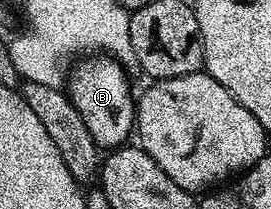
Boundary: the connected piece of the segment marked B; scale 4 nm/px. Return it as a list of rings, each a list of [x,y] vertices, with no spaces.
[[[90,54],[78,63],[81,64],[77,68],[74,66],[67,75],[69,99],[82,115],[83,122],[98,148],[116,149],[128,140],[125,139],[128,135],[130,138],[134,134],[137,118],[135,95],[129,92],[129,83],[125,80],[126,68],[116,59],[102,54]]]

